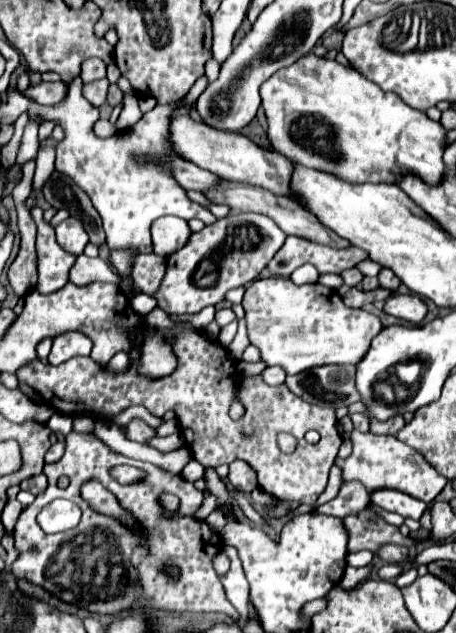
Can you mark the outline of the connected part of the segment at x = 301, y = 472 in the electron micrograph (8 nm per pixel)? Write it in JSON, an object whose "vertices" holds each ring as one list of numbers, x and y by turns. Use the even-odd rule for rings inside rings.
{"vertices":[[143,325,137,331,135,339,131,341,131,367,127,371,121,371,121,373,109,371,105,365,95,363,91,357,73,357,73,359,69,359,69,361,65,361,63,365,57,365,57,367,43,365,39,359,35,359,31,365,23,367,17,373,17,377,23,383,31,385,37,393,41,393,41,399,47,405,59,409,59,413,65,413,65,415,75,415,75,413,85,413,85,411,99,411,103,415,117,415,131,405,143,405,155,417,161,417,167,411,173,411,175,417,177,417,177,423,179,423,179,431,181,431,187,447,191,447,193,457,203,467,219,467,223,463,229,465,229,463,241,459,241,461,249,463,251,469,255,469,259,487,265,493,269,493,269,495,273,495,275,499,281,499,281,501,299,501,303,505,315,505,317,497,327,487,330,469,334,464,335,457,337,457,337,451,343,443,341,433,337,429,337,417,333,413,335,409,305,403,303,399,293,395,285,383,271,387,263,381,261,375,251,375,251,377,241,375,237,371,237,361,231,357,231,353,217,339,211,339,205,331,201,333,199,329,181,329,181,327,165,329,163,335,167,337,167,343,171,345,171,349,177,357,177,369,175,369,175,373,159,377,159,379,145,377,137,371,139,357,141,357,139,355,141,353,139,345,143,343,145,337,149,337,157,331,159,331,157,327,149,327,149,325],[235,399,241,401,243,407,245,407,245,415,241,417,241,421,233,421,229,417,229,407],[311,429,315,429,321,435,321,439,319,439,319,443,309,448,310,443,305,440,304,436],[281,431,291,433,297,439,297,447,291,455,281,453,281,449,277,447,277,433,281,433],[243,433,251,433,251,439,243,439]]}

